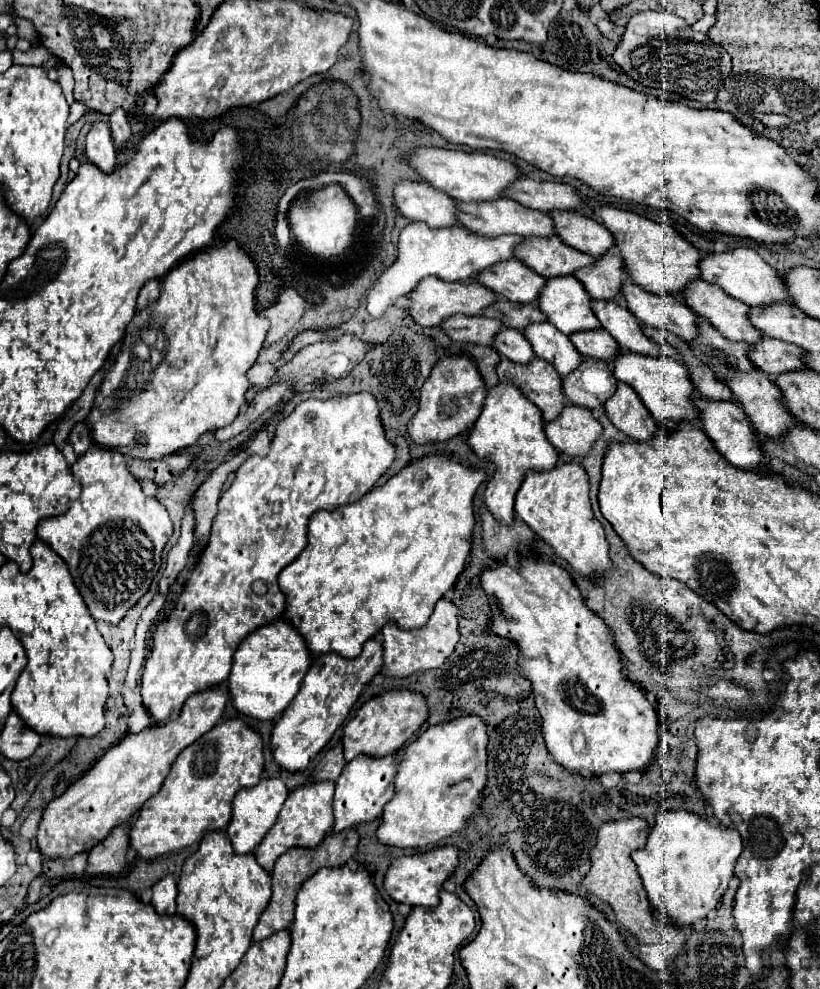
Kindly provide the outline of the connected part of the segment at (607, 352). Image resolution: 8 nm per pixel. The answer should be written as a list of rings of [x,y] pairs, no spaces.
[[[602,328],[602,330],[586,330],[586,332],[576,332],[570,336],[572,344],[576,344],[578,352],[588,358],[598,358],[604,362],[614,362],[616,356],[620,354],[618,342]]]

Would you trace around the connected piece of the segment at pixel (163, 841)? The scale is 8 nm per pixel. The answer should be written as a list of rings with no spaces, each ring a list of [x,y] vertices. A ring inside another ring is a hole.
[[[242,718],[222,720],[202,738],[198,738],[194,744],[190,744],[186,750],[178,754],[160,792],[154,794],[150,800],[146,800],[144,806],[140,808],[140,816],[130,830],[130,846],[140,854],[140,858],[152,860],[156,856],[178,852],[190,844],[200,842],[206,830],[224,830],[230,822],[232,800],[236,792],[244,786],[256,786],[260,782],[262,768],[264,768],[262,736],[254,728],[250,728]]]

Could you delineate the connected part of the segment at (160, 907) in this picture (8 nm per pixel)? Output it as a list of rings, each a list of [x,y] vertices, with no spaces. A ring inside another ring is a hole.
[[[168,874],[160,882],[152,886],[152,906],[158,914],[174,914],[176,912],[176,876]]]

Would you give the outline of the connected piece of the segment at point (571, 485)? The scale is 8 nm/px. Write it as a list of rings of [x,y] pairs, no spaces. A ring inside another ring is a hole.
[[[578,462],[556,466],[550,472],[528,472],[516,494],[514,510],[516,516],[522,518],[540,540],[552,546],[552,550],[580,576],[592,578],[610,572],[612,560],[608,556],[604,528],[592,512],[588,476]]]

